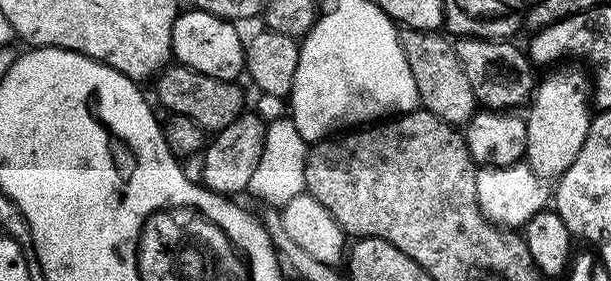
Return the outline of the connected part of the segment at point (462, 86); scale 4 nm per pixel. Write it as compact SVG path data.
M403 28L400 36L404 59L408 59L412 79L416 79L416 91L421 108L444 119L449 125L465 126L476 112L476 102L472 83L468 83L468 75L464 75L464 67L460 67L454 41L445 32L437 29L416 31Z

